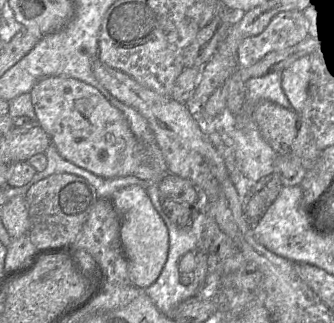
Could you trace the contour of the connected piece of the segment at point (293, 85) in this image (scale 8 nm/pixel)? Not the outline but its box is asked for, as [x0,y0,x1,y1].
[282,54,310,113]

